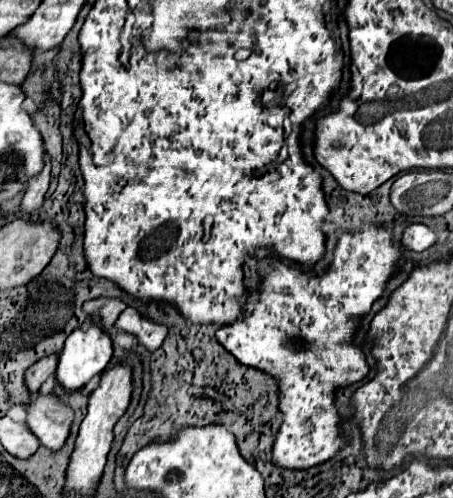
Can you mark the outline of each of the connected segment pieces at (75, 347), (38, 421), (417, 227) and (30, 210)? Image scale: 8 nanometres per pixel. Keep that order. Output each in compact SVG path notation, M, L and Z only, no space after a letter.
M90 324L88 328L76 328L66 338L64 350L60 354L56 378L66 390L80 390L94 374L104 372L110 358L112 358L112 340L104 328L100 328L98 324Z
M40 392L28 404L22 404L22 408L26 410L26 424L38 436L40 444L48 448L50 452L58 452L70 436L70 428L74 422L74 410L66 402L62 402L56 394L40 394Z
M412 224L402 234L402 244L414 252L424 252L436 244L436 234L424 224Z
M44 152L44 168L42 168L42 172L38 172L38 176L34 176L34 180L30 180L30 184L26 186L26 192L24 192L22 210L26 214L34 216L38 212L38 208L44 202L48 184L50 184L50 156Z

